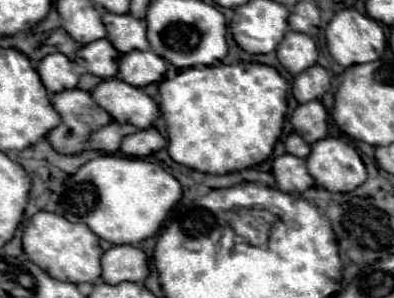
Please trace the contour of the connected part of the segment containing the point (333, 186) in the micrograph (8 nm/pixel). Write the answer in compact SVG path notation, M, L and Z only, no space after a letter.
M326 137L316 141L306 165L316 185L334 193L354 191L366 181L366 167L360 155L342 139Z

